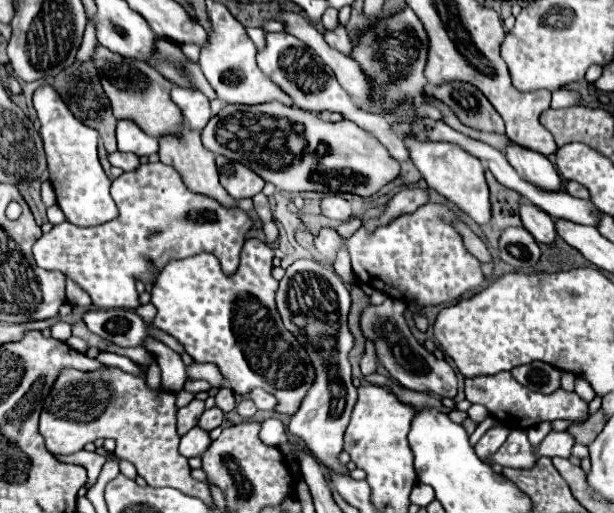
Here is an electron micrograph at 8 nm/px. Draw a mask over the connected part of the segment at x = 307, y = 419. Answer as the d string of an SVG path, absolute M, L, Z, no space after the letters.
M315 259L295 261L279 283L277 311L285 327L307 349L317 375L301 409L291 417L289 431L303 439L319 463L335 475L349 475L347 467L339 461L339 453L343 451L343 433L357 401L357 389L351 383L351 365L347 359L353 347L353 337L347 329L349 305L351 297L347 285L335 271L319 265Z

